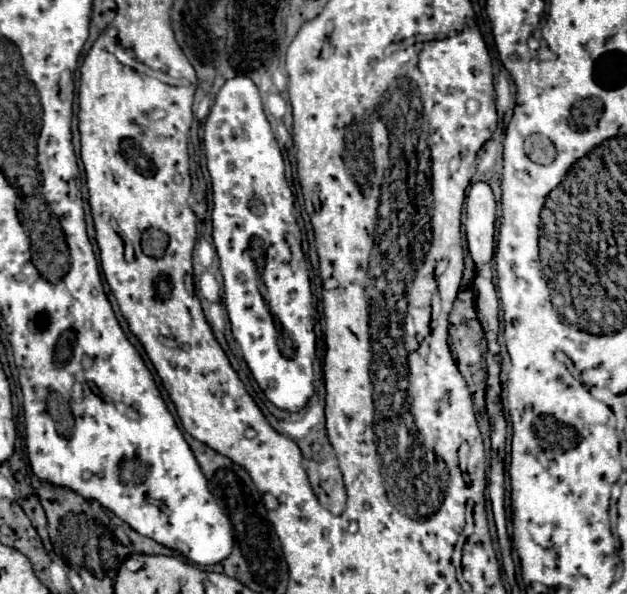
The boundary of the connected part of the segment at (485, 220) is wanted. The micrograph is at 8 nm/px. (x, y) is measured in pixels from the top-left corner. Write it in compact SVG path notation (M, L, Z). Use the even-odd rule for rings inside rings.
M475 182L467 190L467 220L465 220L465 234L469 252L477 264L477 270L483 268L485 262L493 258L495 242L495 196L487 182Z

